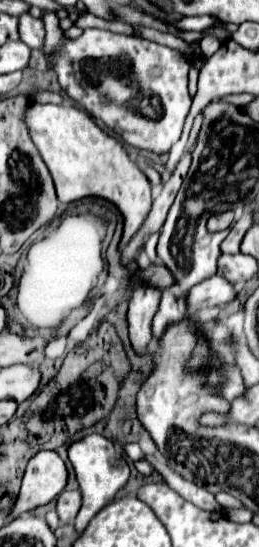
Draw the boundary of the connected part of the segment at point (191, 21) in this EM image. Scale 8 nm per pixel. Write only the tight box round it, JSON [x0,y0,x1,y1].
[167,16,215,32]

